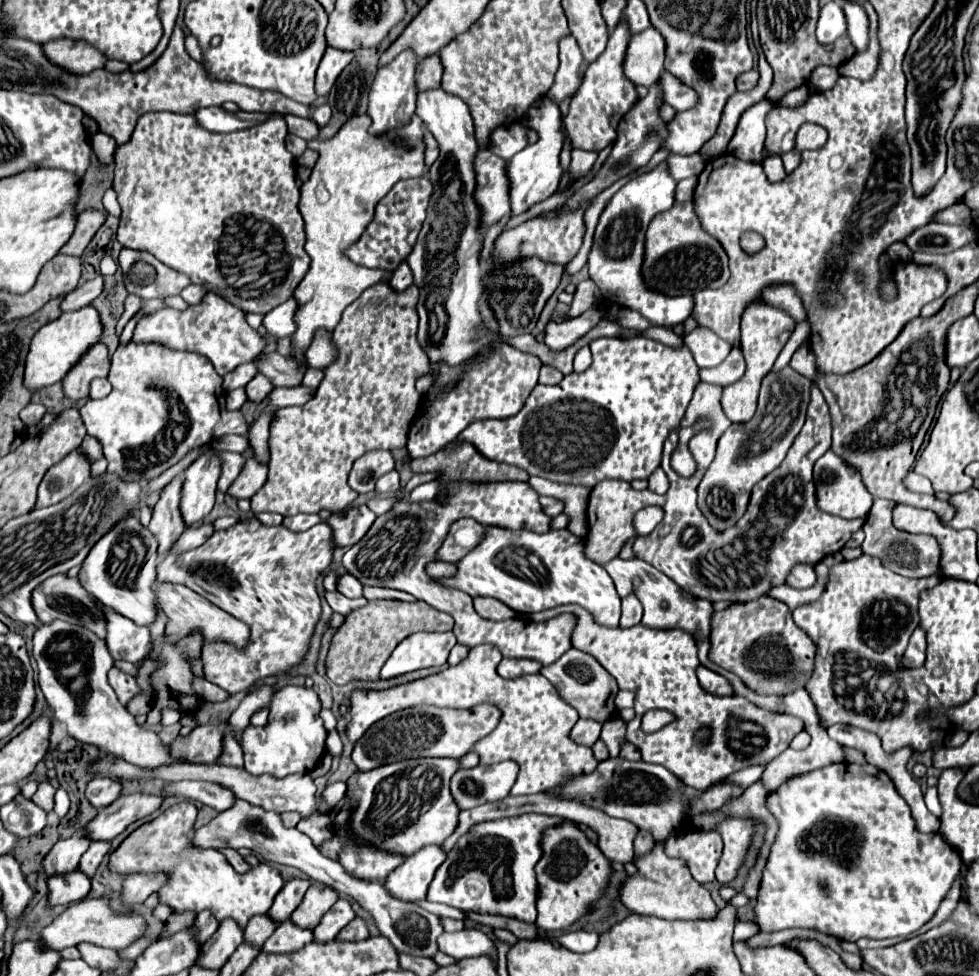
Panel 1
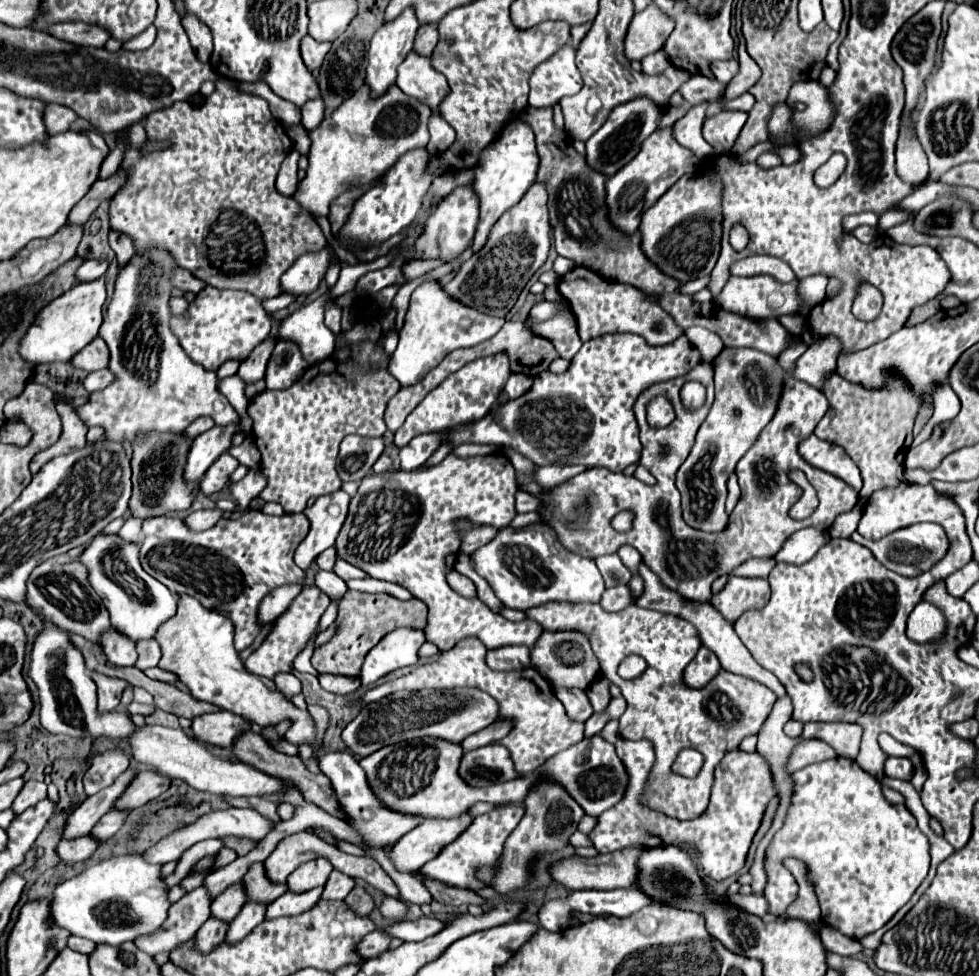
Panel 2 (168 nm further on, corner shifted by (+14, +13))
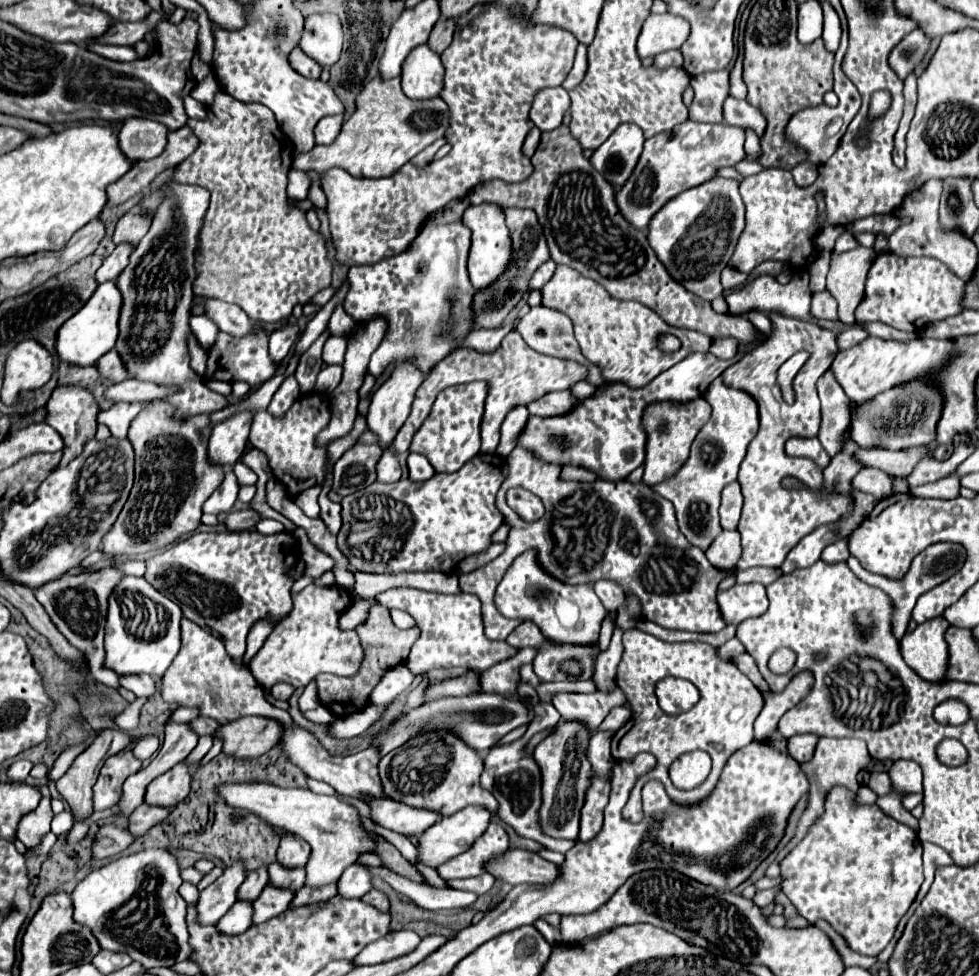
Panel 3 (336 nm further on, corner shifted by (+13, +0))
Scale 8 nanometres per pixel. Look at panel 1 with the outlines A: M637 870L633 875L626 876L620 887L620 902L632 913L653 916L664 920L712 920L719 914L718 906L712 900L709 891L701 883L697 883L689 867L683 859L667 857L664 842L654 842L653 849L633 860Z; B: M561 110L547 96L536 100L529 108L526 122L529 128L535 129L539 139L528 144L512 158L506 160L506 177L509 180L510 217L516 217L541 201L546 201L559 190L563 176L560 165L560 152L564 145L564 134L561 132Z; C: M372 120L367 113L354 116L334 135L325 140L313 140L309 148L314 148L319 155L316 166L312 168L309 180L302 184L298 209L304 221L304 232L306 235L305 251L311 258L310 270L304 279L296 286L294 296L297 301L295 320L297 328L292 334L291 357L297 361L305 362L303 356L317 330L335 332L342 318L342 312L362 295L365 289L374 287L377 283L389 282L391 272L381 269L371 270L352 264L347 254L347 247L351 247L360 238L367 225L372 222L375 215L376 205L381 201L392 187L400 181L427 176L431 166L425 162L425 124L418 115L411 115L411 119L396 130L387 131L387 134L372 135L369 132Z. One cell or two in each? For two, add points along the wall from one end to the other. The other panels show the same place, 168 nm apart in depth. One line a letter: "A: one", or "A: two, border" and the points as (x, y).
A: one
B: one
C: one

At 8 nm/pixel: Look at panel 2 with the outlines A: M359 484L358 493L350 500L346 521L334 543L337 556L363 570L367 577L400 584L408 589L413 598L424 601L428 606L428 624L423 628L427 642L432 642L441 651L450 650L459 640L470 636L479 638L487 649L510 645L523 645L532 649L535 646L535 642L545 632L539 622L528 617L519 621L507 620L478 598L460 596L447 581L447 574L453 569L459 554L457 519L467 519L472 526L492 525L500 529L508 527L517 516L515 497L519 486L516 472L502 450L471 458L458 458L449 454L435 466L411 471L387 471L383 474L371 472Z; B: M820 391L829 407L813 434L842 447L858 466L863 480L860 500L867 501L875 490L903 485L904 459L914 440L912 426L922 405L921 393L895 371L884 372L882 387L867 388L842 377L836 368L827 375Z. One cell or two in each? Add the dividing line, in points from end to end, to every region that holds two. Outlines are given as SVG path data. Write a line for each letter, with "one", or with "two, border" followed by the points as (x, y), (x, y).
A: one
B: one

